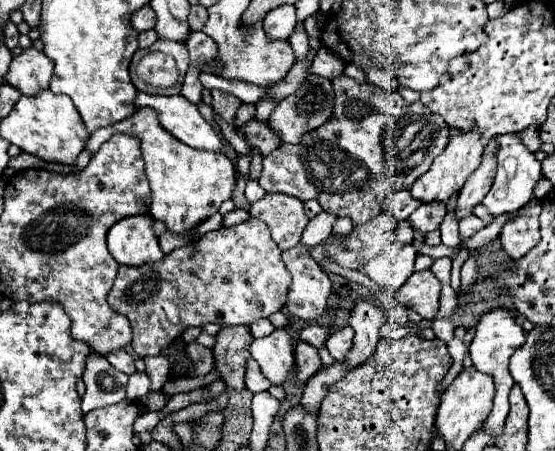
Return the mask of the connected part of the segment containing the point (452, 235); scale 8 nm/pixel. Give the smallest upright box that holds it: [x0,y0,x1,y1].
[440,195,460,247]

